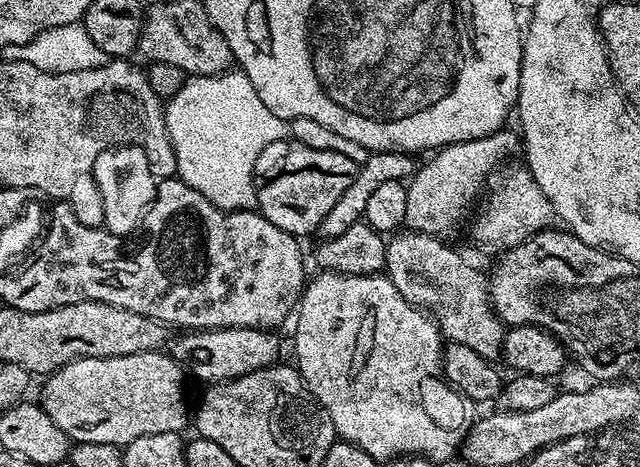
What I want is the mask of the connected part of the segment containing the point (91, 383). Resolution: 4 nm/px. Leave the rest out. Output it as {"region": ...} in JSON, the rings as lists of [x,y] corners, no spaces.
{"region":[[[164,351],[114,355],[106,358],[78,357],[56,372],[47,374],[42,407],[50,419],[67,435],[69,442],[110,443],[125,446],[142,435],[180,433],[190,409],[184,406],[184,379],[181,365]]]}

